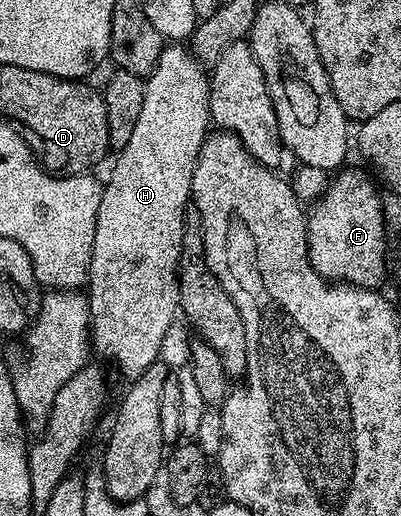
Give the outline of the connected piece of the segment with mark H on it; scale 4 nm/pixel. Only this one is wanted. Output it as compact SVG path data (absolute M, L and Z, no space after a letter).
M168 45L165 46L158 57L157 64L154 65L153 69L146 76L146 82L144 85L144 96L142 97L142 113L138 117L138 122L134 125L134 133L130 136L129 143L119 152L120 155L116 159L116 164L112 167L112 172L109 173L108 179L109 183L105 182L103 184L104 192L102 193L102 201L98 205L98 217L96 218L96 224L94 225L94 245L92 246L92 256L90 257L90 273L88 274L88 282L86 284L86 298L88 301L88 318L90 320L90 339L94 344L94 351L100 355L105 355L122 374L128 375L129 380L137 379L140 374L142 374L150 364L157 362L161 358L160 350L164 347L164 338L168 335L168 330L172 327L172 322L175 321L176 315L178 319L178 312L180 311L180 250L182 249L182 233L184 232L184 211L190 206L190 200L192 198L192 178L194 177L194 169L196 168L196 162L200 156L200 147L204 144L204 140L208 138L210 134L210 116L208 113L208 85L210 79L206 74L205 68L201 66L199 58L192 53L187 46L184 45Z

